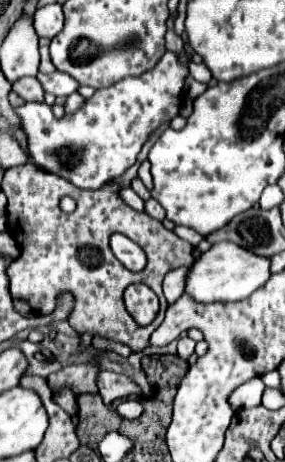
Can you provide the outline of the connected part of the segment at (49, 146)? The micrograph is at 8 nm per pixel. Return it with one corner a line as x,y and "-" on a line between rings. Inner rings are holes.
166,51
154,69
146,71
140,77
126,77
114,87
98,89
90,99
86,99
86,105
80,111
76,111
70,117
62,117
60,121
54,119
50,105
24,103
22,107
16,109
16,113
20,117
22,131
28,135
28,151
34,163
50,173
56,173
68,179
72,185
80,189
100,189
110,179
120,177
128,167
134,165
136,155
140,153
144,141
160,123
174,119
178,115
180,103
184,99
184,77
186,75
188,75
188,67
182,65
174,53

